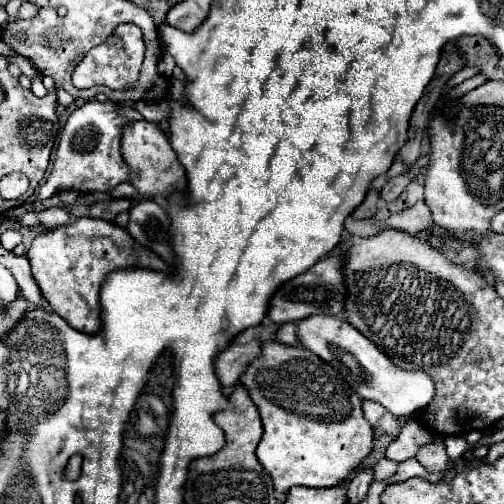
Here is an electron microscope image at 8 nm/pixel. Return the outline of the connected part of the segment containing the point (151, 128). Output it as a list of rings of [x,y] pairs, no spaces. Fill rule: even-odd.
[[[138,120],[138,122],[130,122],[130,126],[124,126],[126,130],[122,132],[122,158],[124,162],[130,166],[130,174],[128,174],[128,182],[144,196],[168,196],[172,192],[172,188],[184,190],[186,186],[186,174],[184,174],[184,166],[178,162],[176,152],[172,150],[166,134],[158,128],[158,124],[148,122],[148,120]]]

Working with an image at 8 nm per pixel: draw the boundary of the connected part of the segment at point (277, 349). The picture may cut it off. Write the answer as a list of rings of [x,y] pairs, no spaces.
[[[264,342],[262,354],[242,374],[240,382],[250,392],[254,404],[260,410],[264,436],[258,444],[256,456],[274,480],[274,492],[278,502],[284,502],[292,486],[330,488],[342,484],[352,470],[372,452],[374,430],[362,414],[360,396],[346,384],[338,370],[326,364],[322,358],[300,346],[286,346],[280,342]]]

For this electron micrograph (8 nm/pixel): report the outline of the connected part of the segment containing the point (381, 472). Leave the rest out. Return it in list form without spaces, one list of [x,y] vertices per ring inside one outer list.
[[[386,458],[380,460],[380,462],[374,466],[374,474],[372,474],[374,478],[372,478],[372,480],[376,482],[376,480],[386,480],[386,478],[390,478],[390,476],[396,472],[396,466],[398,466],[396,462],[390,462],[390,460],[386,460]]]

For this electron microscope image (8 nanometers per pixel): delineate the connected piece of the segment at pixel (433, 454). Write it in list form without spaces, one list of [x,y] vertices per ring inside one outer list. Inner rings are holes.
[[[432,440],[428,444],[424,444],[418,454],[416,460],[428,470],[428,472],[442,472],[448,464],[448,454],[444,448],[444,440]]]

